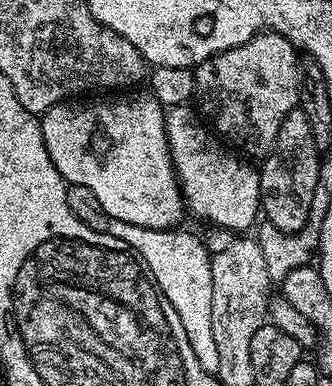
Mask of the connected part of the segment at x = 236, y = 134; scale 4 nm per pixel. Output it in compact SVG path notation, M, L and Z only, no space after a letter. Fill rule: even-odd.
M265 29L249 43L231 47L195 64L194 74L194 99L197 104L200 102L199 114L210 124L211 130L225 140L228 138L233 148L241 147L236 149L245 156L267 156L276 143L286 113L297 110L300 102L298 51L289 39Z

